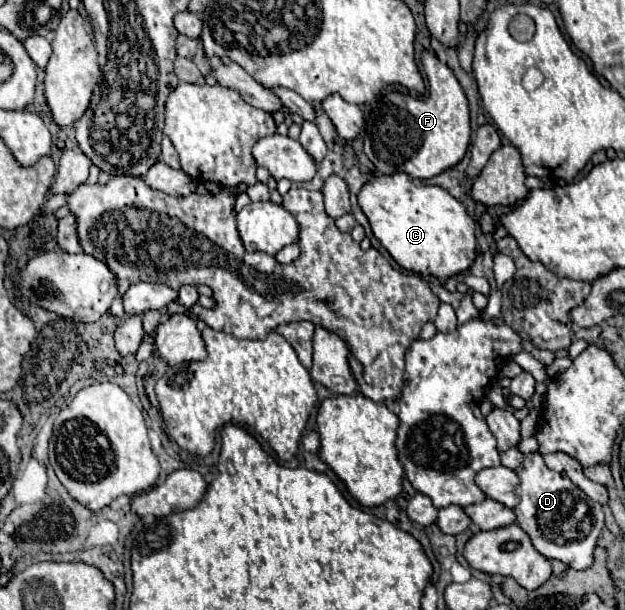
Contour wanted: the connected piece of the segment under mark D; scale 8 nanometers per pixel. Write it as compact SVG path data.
M525 454L525 460L515 468L515 474L521 482L517 486L519 504L513 512L517 516L517 524L529 534L533 548L545 558L561 560L575 570L589 568L593 564L593 548L597 546L597 538L603 530L601 504L593 502L567 476L549 470L541 454Z

